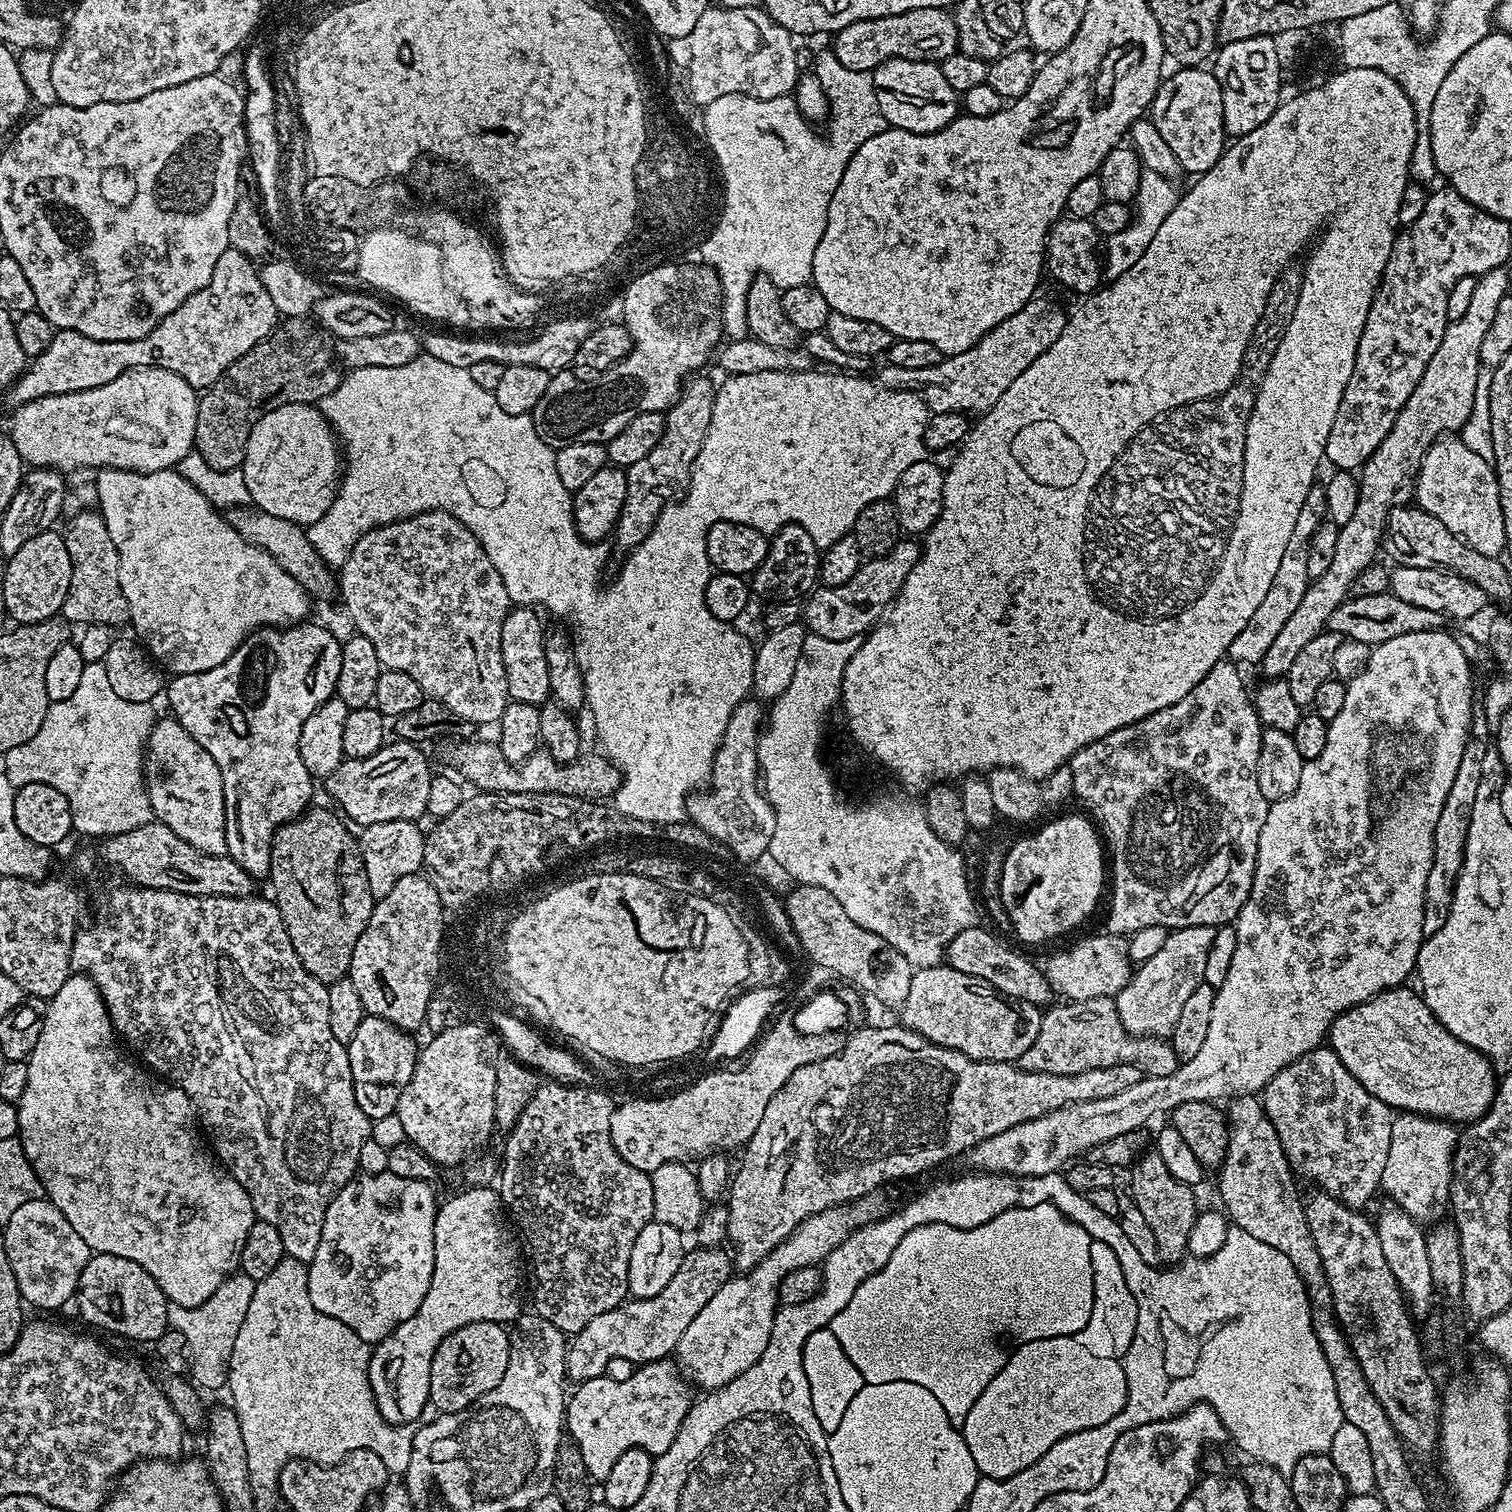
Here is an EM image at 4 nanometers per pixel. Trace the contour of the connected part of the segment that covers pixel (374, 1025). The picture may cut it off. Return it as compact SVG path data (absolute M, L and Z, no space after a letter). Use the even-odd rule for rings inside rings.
M365 1015L357 1032L354 1033L354 1038L346 1046L350 1058L352 1081L361 1089L380 1088L376 1092L377 1097L364 1095L359 1097L360 1109L373 1121L379 1122L384 1116L383 1110L379 1108L380 1100L384 1100L388 1096L388 1092L384 1088L393 1088L393 1090L405 1088L414 1074L418 1044L415 1044L412 1039L413 1037L409 1033L395 1028L390 1022L377 1016Z

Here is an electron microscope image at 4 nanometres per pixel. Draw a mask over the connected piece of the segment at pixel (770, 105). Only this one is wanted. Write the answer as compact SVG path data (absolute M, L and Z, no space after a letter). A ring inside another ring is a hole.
M833 51L824 56L824 60L814 60L814 75L822 82L830 101L828 133L824 140L798 111L791 95L763 100L753 96L726 94L703 105L704 136L724 175L724 209L720 212L716 229L705 238L700 248L699 259L720 275L720 283L726 286L729 301L742 302L748 293L748 285L758 274L770 277L781 286L811 281L814 250L818 250L818 242L828 221L830 198L858 146L862 146L866 138L874 138L874 134L884 131L886 127L879 112L871 75L850 70L842 66L842 62L836 64L837 60Z

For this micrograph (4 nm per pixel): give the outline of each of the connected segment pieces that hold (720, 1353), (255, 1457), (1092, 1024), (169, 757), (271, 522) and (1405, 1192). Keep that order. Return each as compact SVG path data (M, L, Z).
M880 1194L822 1210L804 1220L777 1248L770 1250L770 1254L762 1258L758 1266L729 1278L718 1294L714 1294L714 1298L710 1298L710 1302L698 1310L698 1318L686 1326L686 1334L678 1338L674 1360L681 1373L697 1389L711 1390L726 1386L750 1370L762 1350L766 1350L766 1342L770 1342L778 1311L779 1284L786 1274L799 1267L819 1265L824 1259L827 1261L837 1246L855 1233L852 1232L855 1228L857 1231L863 1229L865 1224L879 1221L885 1212Z
M285 1256L266 1274L266 1278L256 1281L254 1298L250 1298L250 1310L246 1310L246 1318L242 1318L242 1330L238 1330L238 1338L234 1338L234 1350L230 1354L228 1363L228 1382L226 1392L232 1395L231 1407L236 1409L236 1417L242 1426L242 1442L246 1442L246 1462L248 1463L248 1474L252 1477L253 1489L265 1492L268 1496L276 1496L280 1483L280 1472L291 1460L311 1460L313 1464L327 1466L337 1464L344 1460L354 1450L370 1450L382 1458L386 1470L393 1477L403 1477L404 1471L410 1466L410 1452L412 1450L413 1429L408 1426L397 1426L387 1424L376 1405L376 1399L370 1386L368 1377L368 1363L372 1357L372 1348L350 1326L342 1326L338 1318L330 1318L318 1310L314 1310L314 1302L310 1302L310 1290L308 1289L308 1266L298 1262L294 1258Z
M1098 996L1089 1000L1059 1003L1053 1003L1047 1009L1049 1012L1045 1011L1041 1015L1038 1038L1034 1038L1034 1046L1030 1046L1030 1050L1026 1050L1026 1054L1018 1061L1019 1067L1025 1068L1027 1072L1077 1076L1095 1068L1133 1064L1148 1076L1174 1074L1178 1061L1171 1043L1158 1036L1133 1036L1126 1031L1113 997Z
M175 718L157 719L152 725L152 732L148 735L146 755L144 758L144 779L150 798L150 806L155 819L161 824L170 826L178 838L190 842L194 850L202 850L211 856L228 855L226 846L226 810L224 809L224 787L222 786L222 774L218 770L218 762L186 734L186 730Z
M255 506L229 508L226 519L230 526L234 526L234 530L238 530L238 534L242 534L242 538L246 538L263 552L269 552L278 562L278 566L282 566L282 570L286 570L290 578L303 586L309 597L316 599L317 596L320 600L328 600L334 596L338 588L337 577L329 564L320 557L318 550L314 550L308 532L301 525L286 522L286 518L274 518L274 514L261 512Z
M1401 1111L1392 1121L1392 1137L1390 1138L1390 1154L1386 1162L1386 1170L1382 1170L1380 1188L1388 1191L1399 1211L1411 1216L1417 1222L1436 1220L1445 1215L1446 1205L1452 1190L1452 1158L1456 1154L1458 1132L1449 1121L1431 1116L1421 1116L1415 1112Z

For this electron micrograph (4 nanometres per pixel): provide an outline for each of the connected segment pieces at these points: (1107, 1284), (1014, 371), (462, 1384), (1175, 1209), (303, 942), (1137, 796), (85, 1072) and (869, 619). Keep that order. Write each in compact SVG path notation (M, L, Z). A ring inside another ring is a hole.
M1092 1240L1090 1244L1090 1266L1094 1277L1094 1306L1087 1323L1073 1333L1079 1344L1091 1348L1102 1357L1122 1358L1130 1348L1134 1334L1137 1332L1137 1303L1126 1284L1125 1275L1118 1264L1117 1255L1106 1242ZM1128 1314L1128 1320L1126 1316Z
M1033 298L1018 314L1010 314L994 330L985 334L973 348L962 354L944 356L940 364L929 368L904 369L902 366L885 363L884 369L878 377L879 383L885 388L907 390L919 393L922 391L922 399L933 413L938 412L960 412L963 414L983 414L989 412L1002 398L1006 386L1050 347L1062 334L1066 312L1063 312L1052 300L1040 300Z
M470 1322L440 1343L430 1366L430 1394L428 1399L437 1413L461 1412L471 1408L506 1374L510 1362L512 1342L504 1324L494 1322Z
M1148 1150L1135 1161L1136 1177L1132 1180L1131 1199L1146 1218L1146 1226L1154 1234L1154 1242L1158 1242L1158 1254L1161 1261L1180 1262L1185 1259L1188 1252L1188 1235L1198 1218L1196 1196L1193 1185L1178 1182L1166 1170L1162 1158L1155 1150Z
M316 807L301 812L274 834L271 895L302 966L330 985L347 977L354 946L370 922L374 897L357 837L348 833L349 825L335 811Z
M1225 658L1219 660L1214 667L1210 669L1197 683L1194 690L1190 690L1190 694L1186 694L1186 698L1182 698L1174 706L1164 708L1160 712L1156 712L1152 716L1146 717L1144 720L1138 721L1136 724L1127 724L1124 728L1114 730L1110 734L1106 734L1100 740L1095 740L1092 744L1088 744L1082 750L1078 750L1072 755L1070 765L1073 770L1073 790L1075 799L1080 799L1084 803L1083 811L1094 821L1095 827L1102 833L1103 843L1106 845L1107 851L1110 853L1110 896L1112 892L1112 901L1108 904L1108 928L1107 931L1113 936L1131 937L1133 932L1142 930L1146 926L1162 926L1169 930L1178 928L1189 928L1190 926L1198 926L1206 924L1209 926L1231 925L1235 921L1236 916L1242 910L1242 906L1248 900L1248 895L1252 889L1252 875L1256 869L1256 855L1258 854L1258 834L1262 834L1262 826L1266 822L1266 814L1268 813L1269 801L1262 794L1262 790L1258 786L1258 778L1256 777L1256 767L1258 766L1258 754L1260 753L1260 733L1262 725L1256 707L1253 704L1253 697L1250 695L1250 688L1244 685L1244 680L1240 677L1241 669L1233 664L1231 660Z
M69 975L62 990L51 996L47 1004L48 1009L45 1007L42 1012L38 1042L26 1061L26 1090L22 1090L22 1098L16 1104L21 1148L36 1171L43 1195L52 1201L54 1207L62 1210L66 1222L70 1222L74 1230L78 1230L78 1238L82 1238L82 1242L86 1242L86 1246L93 1253L105 1252L118 1258L130 1258L130 1262L138 1262L138 1266L142 1266L142 1270L146 1270L146 1274L150 1274L150 1278L158 1282L164 1297L172 1304L193 1308L206 1302L206 1298L210 1298L210 1294L214 1294L214 1290L218 1290L218 1286L222 1286L222 1282L240 1267L240 1255L242 1246L246 1246L246 1234L250 1234L250 1226L257 1222L250 1194L246 1194L243 1186L217 1163L213 1153L206 1147L198 1131L198 1117L191 1098L175 1084L157 1078L139 1063L131 1064L120 1053L120 1048L116 1045L118 1033L112 1026L112 1019L108 1017L108 1007L104 1005L104 999L90 976Z
M900 542L887 556L865 559L854 576L844 585L833 588L817 587L803 601L805 604L802 620L807 631L811 635L813 632L813 637L816 638L845 642L863 637L885 615L886 609L900 593L906 574L915 566L919 557L920 548L917 545Z

